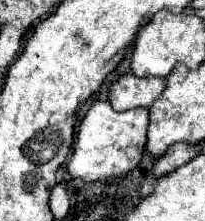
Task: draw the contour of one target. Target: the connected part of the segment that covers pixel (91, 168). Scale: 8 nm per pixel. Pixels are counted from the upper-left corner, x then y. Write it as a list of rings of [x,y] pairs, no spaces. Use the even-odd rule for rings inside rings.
[[[100,99],[92,103],[86,117],[80,123],[74,153],[68,161],[68,173],[82,181],[98,181],[116,175],[124,175],[134,169],[146,149],[146,131],[148,131],[148,109],[136,107],[128,111],[114,111],[110,99]]]

